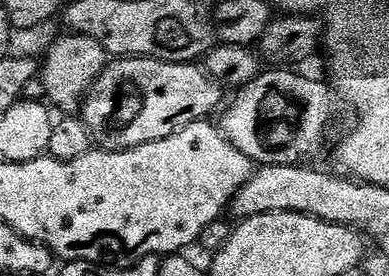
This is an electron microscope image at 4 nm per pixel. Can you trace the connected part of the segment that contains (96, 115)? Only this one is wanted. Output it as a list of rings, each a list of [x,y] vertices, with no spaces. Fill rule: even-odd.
[[[119,58],[108,63],[103,73],[95,80],[95,85],[83,97],[81,119],[91,132],[92,141],[102,151],[124,152],[145,142],[169,138],[169,134],[193,122],[214,117],[224,103],[223,96],[224,89],[220,88],[214,78],[207,75],[198,63],[170,64],[146,58]]]

